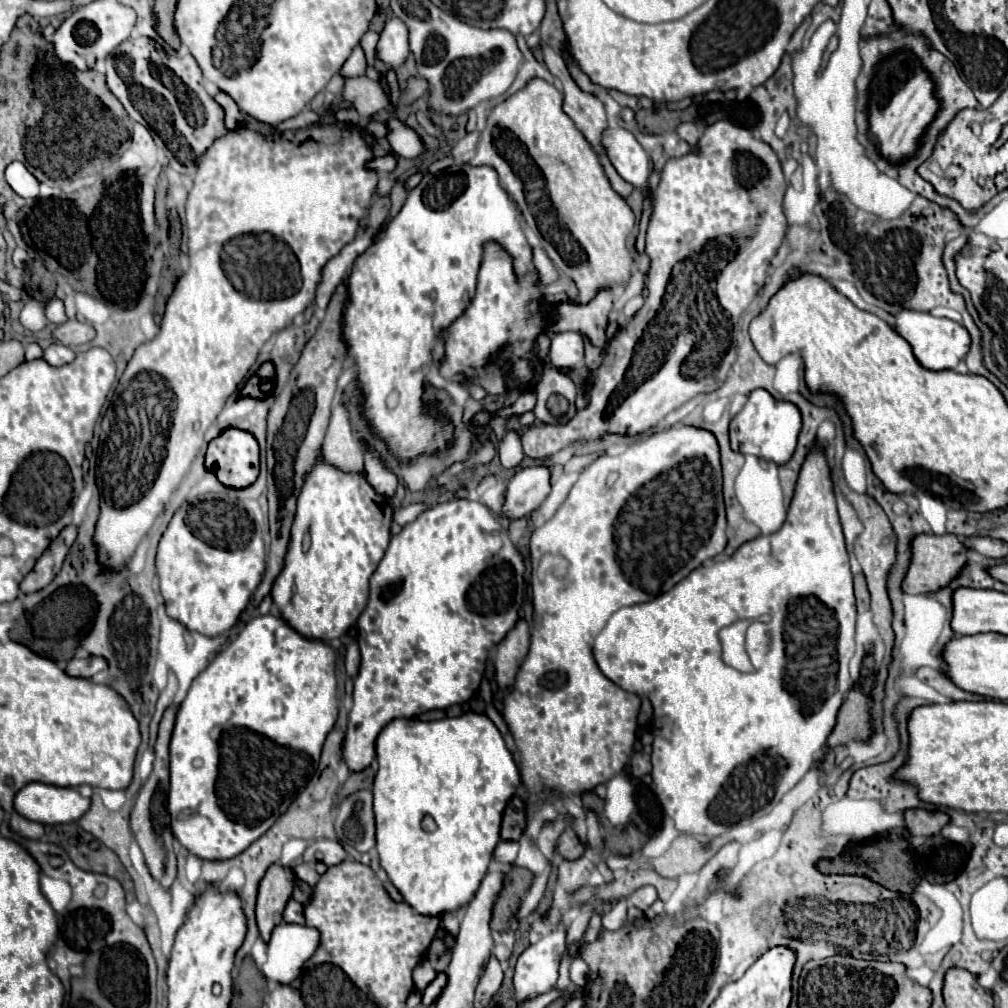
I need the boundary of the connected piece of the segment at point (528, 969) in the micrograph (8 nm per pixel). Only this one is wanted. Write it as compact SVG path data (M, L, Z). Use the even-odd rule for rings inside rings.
M552 932L530 944L518 956L514 970L516 1000L528 1000L554 988L562 952L564 932Z

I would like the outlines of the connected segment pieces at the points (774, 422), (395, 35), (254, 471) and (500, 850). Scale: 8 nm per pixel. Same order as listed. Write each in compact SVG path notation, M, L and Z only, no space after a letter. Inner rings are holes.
M754 390L748 396L748 402L744 404L744 408L736 414L736 418L733 418L730 423L730 446L733 451L752 454L752 456L758 456L762 460L782 466L794 454L800 426L802 426L800 412L794 404L774 400L766 390Z
M390 18L380 32L380 40L376 44L376 58L388 68L396 70L408 60L408 56L408 28L400 18Z
M228 428L214 438L206 452L206 468L230 488L246 488L258 478L258 442L250 432Z
M500 842L494 850L494 860L496 862L514 862L518 854L518 842Z

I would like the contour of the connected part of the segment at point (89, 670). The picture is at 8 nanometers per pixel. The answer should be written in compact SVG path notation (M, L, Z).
M86 656L86 658L72 658L66 666L66 674L68 676L74 676L74 678L90 678L94 676L96 672L100 670L106 670L108 664L104 664L104 660L100 658L92 658L92 656Z

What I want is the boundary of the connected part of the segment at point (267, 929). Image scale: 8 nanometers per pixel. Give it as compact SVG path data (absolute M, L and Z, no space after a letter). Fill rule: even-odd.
M272 866L268 868L266 876L260 882L256 902L256 922L260 938L264 942L270 940L272 928L282 922L284 906L292 896L292 880L294 880L292 872L286 872L280 866Z

